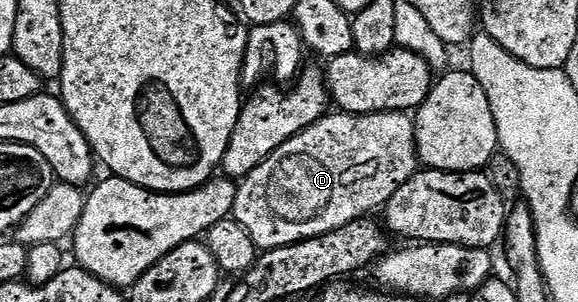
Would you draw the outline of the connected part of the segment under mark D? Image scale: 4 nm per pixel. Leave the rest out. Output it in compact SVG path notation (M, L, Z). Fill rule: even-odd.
M336 111L289 138L289 142L277 146L257 170L238 181L233 219L245 226L256 249L296 244L337 230L354 220L362 220L374 213L371 212L374 208L382 209L387 200L415 175L420 164L419 153L415 150L415 122L408 113L374 112L355 116L351 112Z

